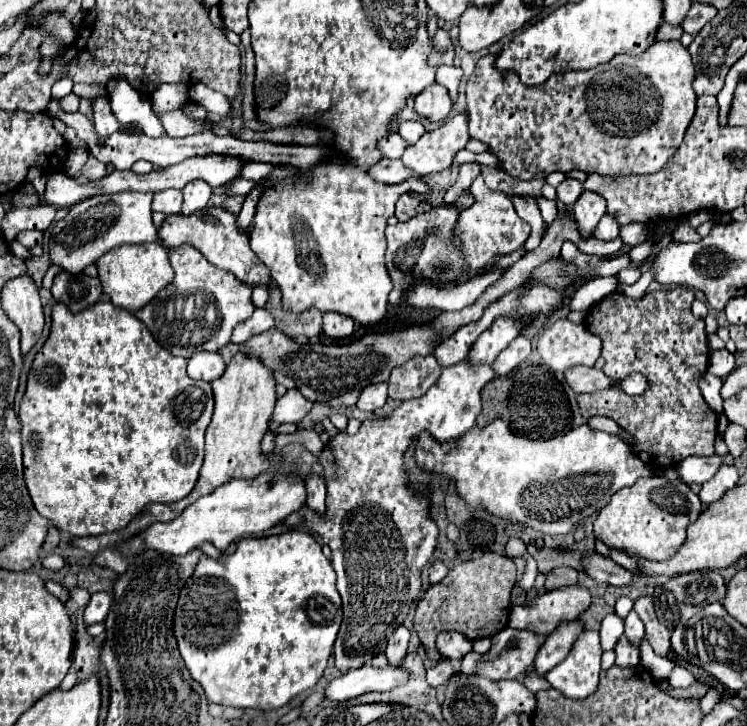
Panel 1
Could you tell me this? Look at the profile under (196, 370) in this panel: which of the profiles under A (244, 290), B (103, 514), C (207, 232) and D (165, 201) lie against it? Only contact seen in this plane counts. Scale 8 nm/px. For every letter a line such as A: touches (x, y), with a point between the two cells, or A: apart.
A: touches (202, 350)
B: touches (193, 378)
C: apart
D: apart

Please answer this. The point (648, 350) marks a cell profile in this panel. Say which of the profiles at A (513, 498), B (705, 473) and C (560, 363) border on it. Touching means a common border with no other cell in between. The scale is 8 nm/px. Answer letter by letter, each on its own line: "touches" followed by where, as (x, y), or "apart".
A: touches (639, 458)
B: touches (694, 455)
C: touches (596, 336)

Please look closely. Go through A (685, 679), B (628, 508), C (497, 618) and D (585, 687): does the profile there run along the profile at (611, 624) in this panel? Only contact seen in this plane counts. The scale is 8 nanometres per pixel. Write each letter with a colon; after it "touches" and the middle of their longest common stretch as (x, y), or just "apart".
A: apart
B: apart
C: apart
D: touches (600, 641)

